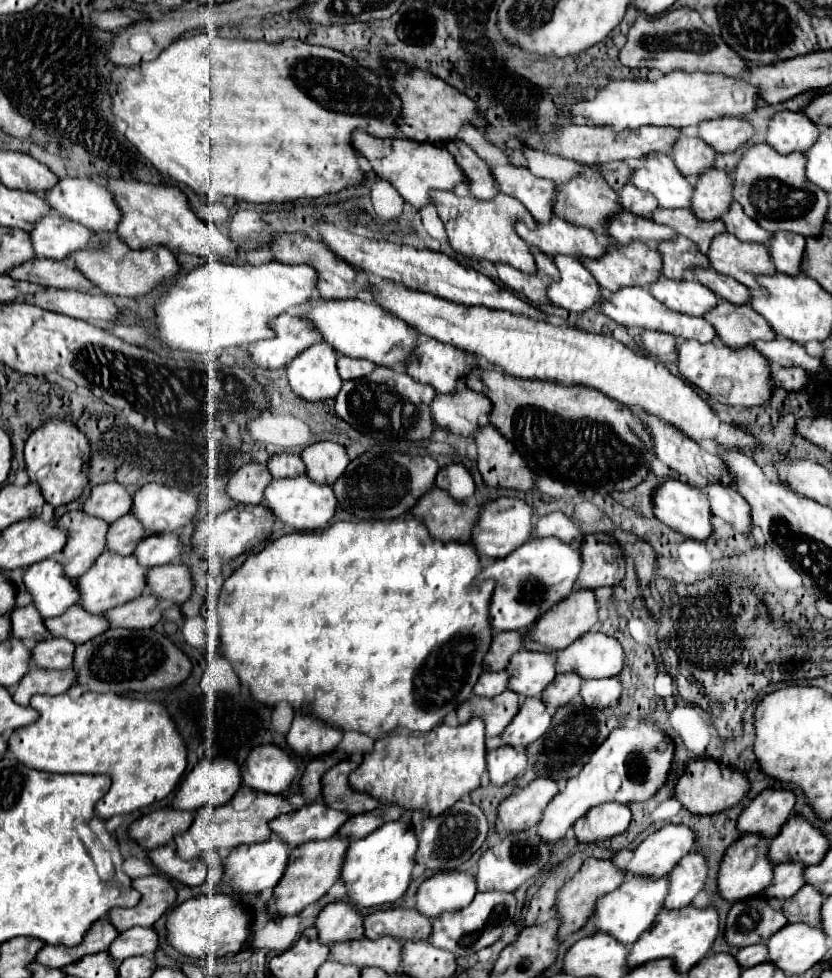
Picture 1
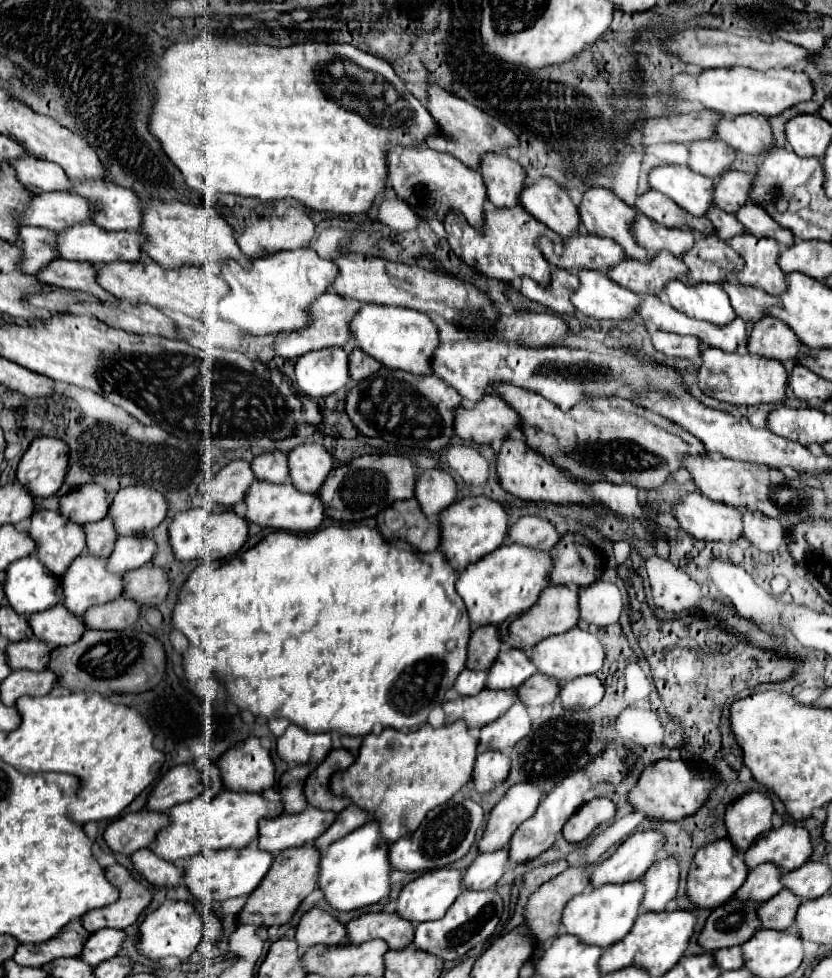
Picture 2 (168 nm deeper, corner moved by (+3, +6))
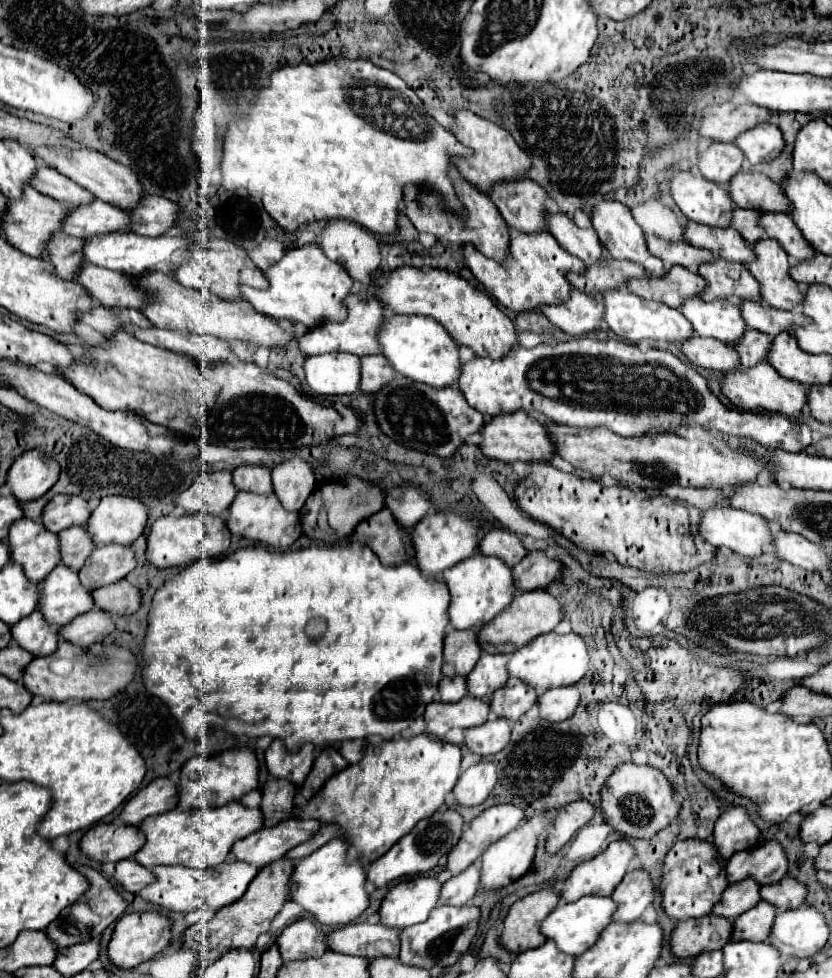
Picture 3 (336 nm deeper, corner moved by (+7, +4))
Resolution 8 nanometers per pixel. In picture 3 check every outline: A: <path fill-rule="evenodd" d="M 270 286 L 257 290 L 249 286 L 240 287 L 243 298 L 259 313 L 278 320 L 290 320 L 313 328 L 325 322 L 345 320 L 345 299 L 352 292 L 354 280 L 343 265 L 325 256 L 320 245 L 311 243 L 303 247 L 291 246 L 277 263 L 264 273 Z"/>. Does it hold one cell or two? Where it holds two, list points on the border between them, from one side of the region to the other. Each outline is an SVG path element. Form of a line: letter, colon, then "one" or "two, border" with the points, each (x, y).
A: one

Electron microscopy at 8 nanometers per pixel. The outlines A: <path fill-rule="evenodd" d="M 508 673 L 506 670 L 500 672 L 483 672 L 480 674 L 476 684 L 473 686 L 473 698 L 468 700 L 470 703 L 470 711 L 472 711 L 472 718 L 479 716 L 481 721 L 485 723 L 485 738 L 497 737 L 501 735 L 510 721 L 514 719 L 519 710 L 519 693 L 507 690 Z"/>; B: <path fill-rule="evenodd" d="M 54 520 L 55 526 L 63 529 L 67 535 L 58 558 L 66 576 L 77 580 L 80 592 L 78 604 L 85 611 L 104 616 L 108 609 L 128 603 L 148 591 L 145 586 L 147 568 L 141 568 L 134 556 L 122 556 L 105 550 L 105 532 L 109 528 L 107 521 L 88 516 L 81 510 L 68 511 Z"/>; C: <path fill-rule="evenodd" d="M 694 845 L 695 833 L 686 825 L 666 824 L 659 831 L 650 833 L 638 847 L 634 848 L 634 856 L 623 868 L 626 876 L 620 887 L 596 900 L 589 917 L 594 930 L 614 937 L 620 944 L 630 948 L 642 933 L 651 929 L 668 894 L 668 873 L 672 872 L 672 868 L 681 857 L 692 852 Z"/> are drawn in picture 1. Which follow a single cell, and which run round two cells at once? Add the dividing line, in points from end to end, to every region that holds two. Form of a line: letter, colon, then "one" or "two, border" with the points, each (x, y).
A: two, border (506, 690), (491, 697), (474, 695)
B: two, border (104, 549), (90, 565), (76, 579)
C: two, border (626, 875), (646, 876), (666, 877)

